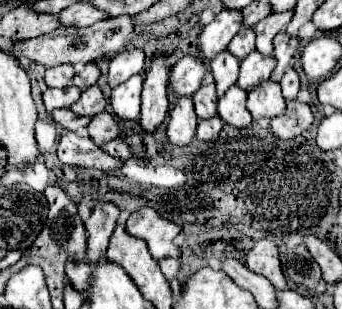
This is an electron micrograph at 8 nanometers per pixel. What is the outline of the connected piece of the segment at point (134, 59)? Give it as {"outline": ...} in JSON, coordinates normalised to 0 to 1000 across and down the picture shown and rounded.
{"outline":[[[371,155],[325,188],[319,201],[319,278],[342,285],[348,272],[371,265],[383,246],[406,239],[418,227],[424,175],[412,155]]]}

